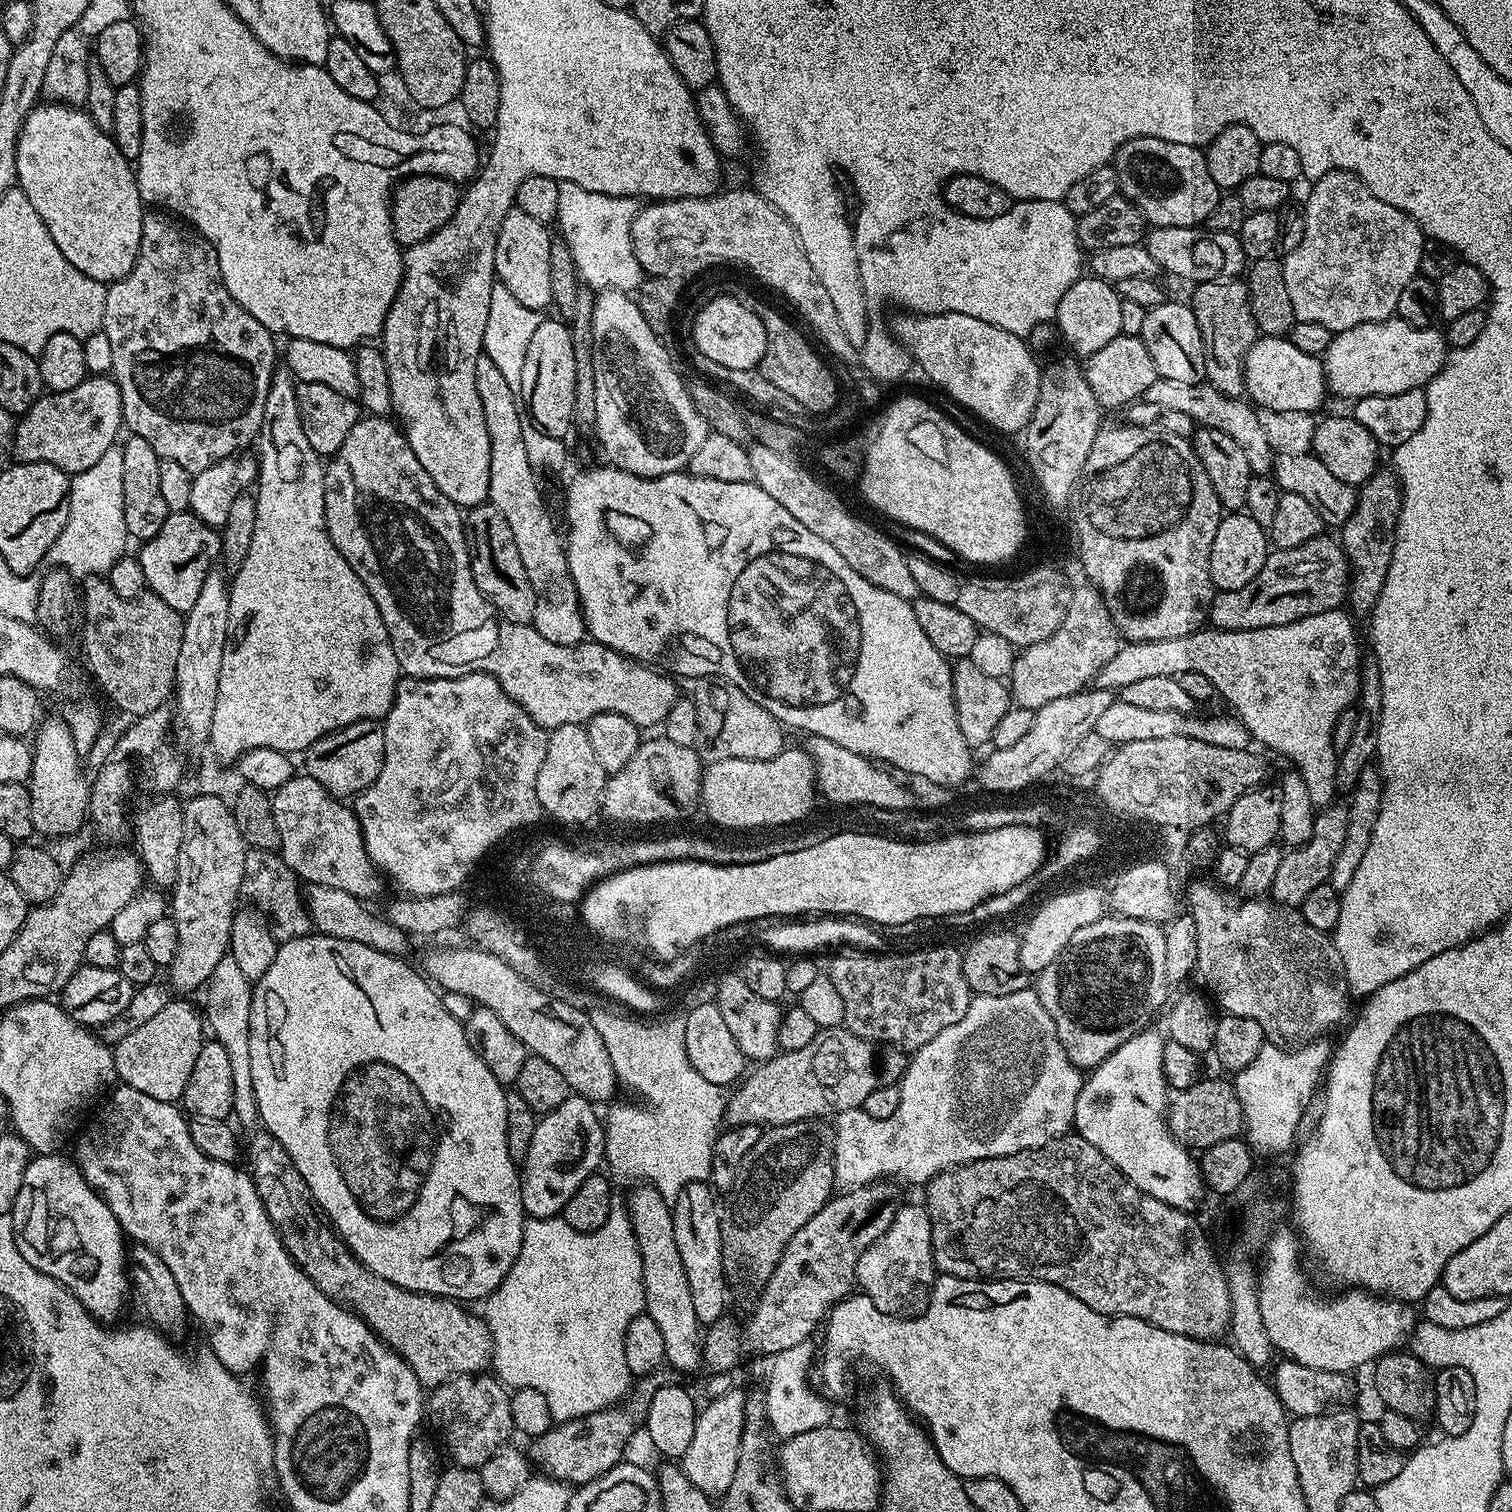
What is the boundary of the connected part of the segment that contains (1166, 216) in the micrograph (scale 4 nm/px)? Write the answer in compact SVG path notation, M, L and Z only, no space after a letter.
M1141 136L1138 138L1130 138L1116 152L1114 157L1114 167L1116 170L1116 177L1120 183L1119 195L1123 196L1124 199L1129 200L1129 202L1144 215L1144 219L1149 225L1157 228L1169 228L1170 226L1178 226L1179 228L1194 228L1203 225L1205 221L1207 221L1211 211L1218 206L1218 202L1222 195L1221 189L1216 187L1214 178L1210 178L1210 170L1206 166L1204 152L1194 146L1182 146L1182 142L1166 142L1162 138L1142 138Z

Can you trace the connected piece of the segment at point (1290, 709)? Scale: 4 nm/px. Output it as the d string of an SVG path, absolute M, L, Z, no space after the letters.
M1337 610L1314 614L1286 626L1266 626L1258 630L1222 630L1205 627L1182 638L1166 638L1158 642L1124 642L1118 654L1098 670L1094 684L1098 688L1119 690L1142 678L1180 677L1187 672L1204 674L1210 678L1215 695L1236 708L1238 717L1249 737L1265 744L1272 752L1293 760L1295 771L1302 774L1302 782L1310 790L1310 802L1316 809L1327 808L1337 799L1336 761L1338 754L1332 745L1334 726L1343 712L1353 707L1360 698L1360 640L1356 637L1353 617Z

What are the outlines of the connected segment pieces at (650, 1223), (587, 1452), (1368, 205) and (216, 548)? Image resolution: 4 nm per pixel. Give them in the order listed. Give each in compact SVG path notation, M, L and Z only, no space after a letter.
M644 1186L648 1188L636 1188L632 1192L632 1197L628 1200L628 1209L626 1209L626 1215L628 1221L632 1224L634 1230L634 1238L638 1242L638 1254L642 1258L642 1282L644 1283L644 1312L650 1318L654 1318L654 1323L658 1325L658 1330L662 1330L662 1342L666 1342L666 1354L664 1355L665 1361L670 1365L677 1373L680 1372L696 1372L701 1370L704 1363L703 1360L703 1344L702 1339L702 1325L698 1322L698 1314L694 1314L694 1301L690 1298L690 1282L686 1279L686 1266L682 1266L682 1258L678 1254L678 1245L674 1242L674 1222L672 1221L672 1208L664 1201L664 1196L659 1187L656 1186Z
M657 1370L650 1376L639 1377L631 1389L630 1395L619 1406L603 1408L589 1416L577 1420L565 1420L557 1423L545 1436L535 1437L536 1444L530 1451L535 1467L542 1470L543 1475L554 1480L563 1480L572 1486L588 1484L602 1474L606 1474L616 1464L625 1459L624 1451L636 1432L645 1423L650 1410L651 1398L665 1384L673 1383L671 1371Z
M1328 172L1322 178L1318 178L1311 185L1308 192L1308 201L1303 201L1304 221L1306 222L1306 234L1302 242L1294 250L1290 250L1283 257L1284 277L1286 278L1286 290L1290 294L1290 303L1294 306L1294 314L1297 320L1306 322L1318 322L1318 326L1326 326L1331 332L1338 333L1342 330L1350 330L1354 326L1362 326L1366 322L1378 322L1389 319L1395 313L1398 306L1398 298L1402 295L1402 289L1406 282L1414 278L1421 271L1420 259L1424 256L1424 244L1426 237L1420 228L1402 210L1390 206L1390 202L1382 202L1382 198L1374 198L1374 194L1352 172Z
M190 510L169 512L166 522L162 522L162 530L154 538L143 541L139 548L138 559L147 591L162 598L166 606L174 606L174 610L186 614L194 606L202 582L213 571L215 564L212 563L215 560L217 563L221 555L221 533L203 524Z

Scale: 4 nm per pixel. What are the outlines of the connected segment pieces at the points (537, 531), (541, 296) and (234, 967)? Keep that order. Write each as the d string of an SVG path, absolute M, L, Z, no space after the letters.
M481 354L476 363L476 381L478 382L478 398L482 398L482 414L486 414L486 430L490 434L490 490L488 500L506 518L510 531L514 533L514 543L518 545L518 554L522 558L522 566L526 566L526 574L530 578L530 586L534 586L536 609L531 625L546 638L546 642L558 642L562 646L581 643L585 639L584 615L580 609L580 599L574 586L574 578L570 578L568 550L563 535L556 533L556 524L552 521L552 512L540 493L540 484L536 481L537 469L533 468L526 454L526 433L520 421L520 408L516 405L517 393L510 390L506 378L502 378L498 366L490 358Z
M513 207L511 212L502 218L496 243L496 279L505 284L510 294L522 306L544 310L551 305L552 294L550 284L550 250L554 237L548 233L549 225L530 215L520 208Z
M231 954L222 958L218 966L214 966L214 974L210 974L206 991L203 993L204 1004L202 1012L206 1017L207 1027L211 1035L226 1050L230 1058L230 1067L234 1074L234 1098L237 1100L242 1094L252 1092L250 1078L250 1006L252 1005L253 981L242 974L238 962L234 962Z

